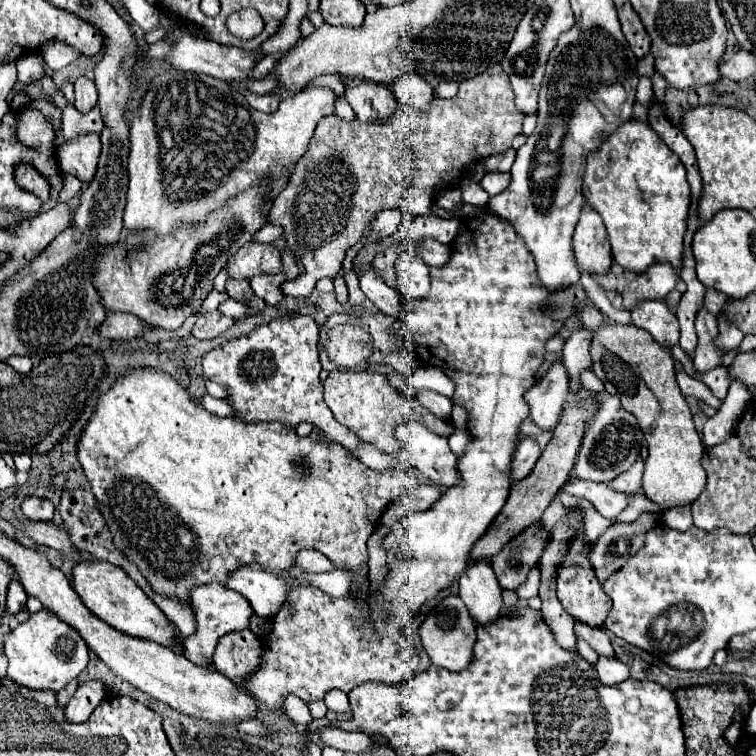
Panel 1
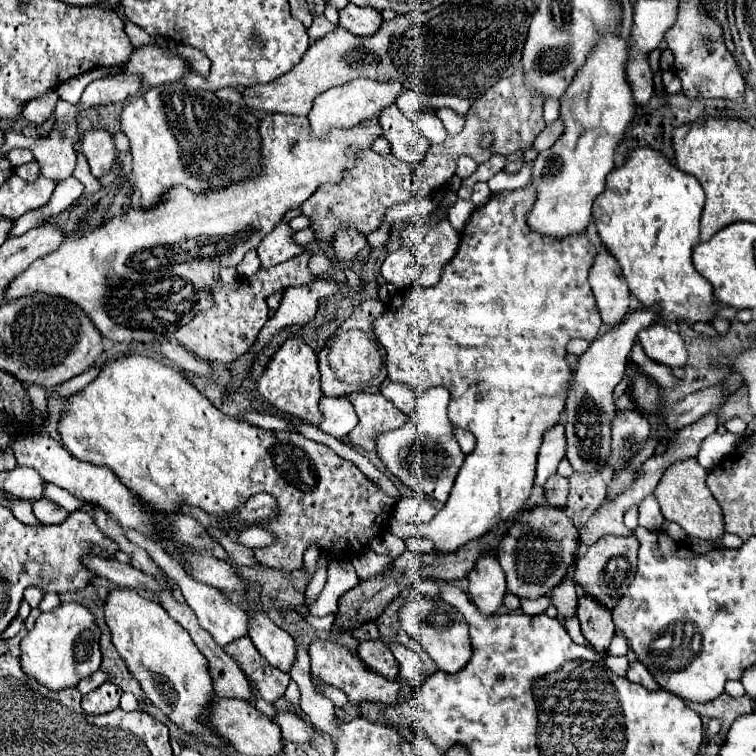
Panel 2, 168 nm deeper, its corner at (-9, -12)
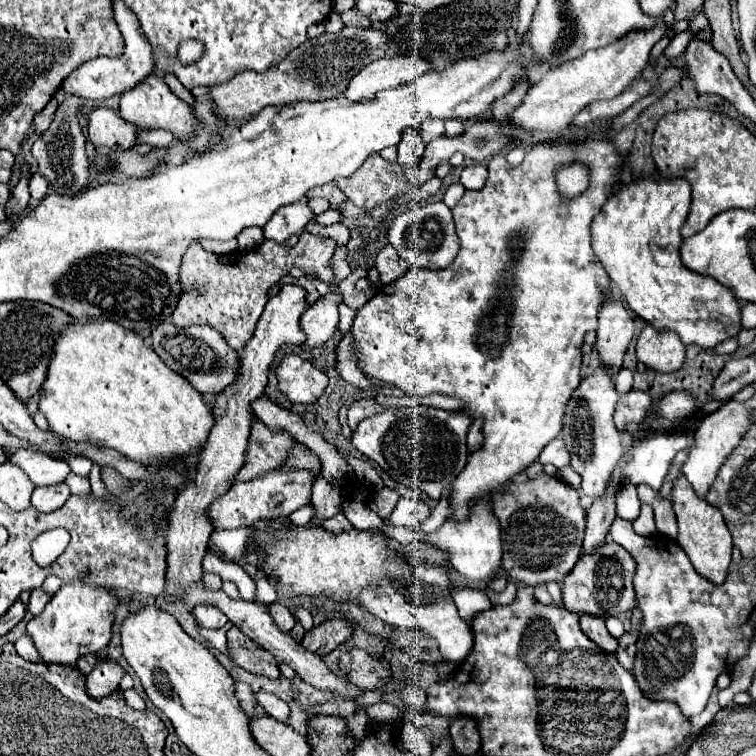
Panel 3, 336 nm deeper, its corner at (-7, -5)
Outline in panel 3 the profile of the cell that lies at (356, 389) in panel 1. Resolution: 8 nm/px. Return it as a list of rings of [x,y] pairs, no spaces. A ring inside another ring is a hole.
[[[367,397],[367,399],[357,399],[355,403],[351,403],[349,407],[349,417],[347,417],[347,425],[351,431],[357,429],[359,421],[363,421],[365,417],[373,417],[373,413],[381,413],[383,409],[387,409],[385,405],[379,405],[375,401],[375,397]]]

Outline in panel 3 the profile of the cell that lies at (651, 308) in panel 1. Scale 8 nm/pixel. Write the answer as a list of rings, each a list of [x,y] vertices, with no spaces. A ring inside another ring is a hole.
[[[647,325],[637,339],[637,359],[655,371],[671,373],[681,369],[685,361],[685,345],[675,333],[659,333]]]

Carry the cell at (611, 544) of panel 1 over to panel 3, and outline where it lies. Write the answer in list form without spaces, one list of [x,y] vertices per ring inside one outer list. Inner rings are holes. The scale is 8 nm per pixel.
[[[603,543],[599,545],[599,551],[587,553],[587,557],[581,555],[575,569],[565,577],[565,589],[563,589],[563,603],[565,609],[573,613],[589,613],[597,617],[617,617],[619,613],[631,611],[635,607],[635,591],[633,591],[633,573],[635,573],[635,561],[633,557],[617,543]]]

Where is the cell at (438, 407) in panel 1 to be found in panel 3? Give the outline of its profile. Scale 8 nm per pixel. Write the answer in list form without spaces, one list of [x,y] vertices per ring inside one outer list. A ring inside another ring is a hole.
[[[482,419],[475,420],[473,427],[471,427],[471,429],[469,429],[469,433],[467,433],[467,447],[469,447],[469,451],[471,451],[471,453],[473,453],[473,451],[477,451],[477,449],[483,445],[483,435],[481,435],[482,425]]]

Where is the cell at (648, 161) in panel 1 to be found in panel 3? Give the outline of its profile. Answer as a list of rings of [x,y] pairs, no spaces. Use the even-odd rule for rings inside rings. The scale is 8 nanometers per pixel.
[[[637,177],[621,185],[601,207],[591,223],[593,251],[603,263],[627,305],[655,329],[675,331],[685,345],[697,343],[709,351],[741,329],[737,299],[711,277],[699,277],[683,269],[679,245],[683,243],[681,225],[687,221],[691,183],[685,177],[653,179]]]

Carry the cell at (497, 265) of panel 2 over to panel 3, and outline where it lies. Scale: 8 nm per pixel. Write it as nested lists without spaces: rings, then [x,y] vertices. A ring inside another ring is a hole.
[[[589,135],[585,141],[577,141],[573,145],[557,145],[551,147],[547,143],[535,143],[523,163],[519,167],[511,167],[503,155],[495,155],[487,169],[489,169],[489,179],[485,183],[483,189],[479,191],[465,191],[463,199],[455,205],[453,209],[453,219],[457,225],[457,235],[461,241],[461,249],[455,257],[455,261],[441,269],[441,271],[427,271],[421,267],[409,267],[407,273],[391,283],[391,285],[381,285],[381,289],[377,289],[375,297],[363,305],[357,315],[355,315],[355,323],[351,327],[353,337],[355,337],[355,349],[359,353],[359,365],[361,369],[367,373],[367,377],[375,377],[383,383],[395,385],[401,391],[413,395],[413,397],[421,397],[431,394],[431,391],[439,391],[445,395],[451,395],[455,399],[459,399],[463,403],[463,413],[467,413],[473,421],[475,419],[483,419],[483,445],[479,451],[469,455],[469,461],[465,465],[465,469],[459,473],[459,477],[453,481],[451,491],[449,491],[449,503],[451,503],[451,513],[449,519],[451,521],[467,521],[467,515],[471,511],[471,503],[477,499],[487,499],[493,493],[503,493],[507,489],[509,483],[515,481],[515,477],[519,473],[525,473],[527,467],[537,461],[539,453],[543,451],[543,447],[553,441],[561,427],[563,427],[563,415],[565,415],[565,405],[571,399],[571,393],[575,391],[575,387],[581,381],[579,375],[579,367],[581,367],[581,351],[579,345],[583,345],[583,337],[589,331],[597,329],[597,311],[599,305],[605,297],[611,295],[611,285],[609,285],[609,277],[603,269],[603,265],[599,265],[599,259],[595,257],[595,251],[591,249],[591,221],[593,217],[599,213],[599,209],[603,207],[603,203],[607,201],[609,193],[611,193],[611,185],[617,183],[617,165],[621,163],[621,153],[613,147],[611,139],[605,135]],[[569,161],[583,161],[591,167],[591,185],[589,189],[575,197],[573,201],[559,201],[559,193],[555,187],[555,167],[569,163]]]

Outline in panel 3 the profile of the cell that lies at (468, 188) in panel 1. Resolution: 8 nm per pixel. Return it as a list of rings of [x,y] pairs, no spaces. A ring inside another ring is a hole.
[[[469,165],[461,171],[461,183],[465,189],[483,189],[487,181],[487,167],[485,165]]]

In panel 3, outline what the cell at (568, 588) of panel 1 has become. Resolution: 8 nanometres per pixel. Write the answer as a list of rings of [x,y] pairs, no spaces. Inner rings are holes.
[[[581,615],[579,625],[581,625],[583,633],[585,633],[591,641],[595,641],[601,649],[605,649],[607,653],[611,653],[611,651],[617,649],[617,639],[611,637],[611,633],[607,631],[607,627],[605,627],[605,619],[597,619],[597,617]]]

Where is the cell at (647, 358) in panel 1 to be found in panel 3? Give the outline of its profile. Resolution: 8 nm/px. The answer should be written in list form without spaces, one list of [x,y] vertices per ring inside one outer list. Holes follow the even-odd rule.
[[[681,473],[673,481],[669,499],[671,499],[673,511],[677,515],[677,523],[679,523],[677,541],[685,549],[693,567],[709,581],[723,583],[723,579],[727,577],[727,569],[731,563],[731,549],[733,549],[733,539],[727,529],[727,523],[723,521],[723,513],[719,513],[719,509],[711,507],[711,503],[705,501],[703,497],[701,499],[695,497],[695,489],[691,489],[691,485],[687,485],[687,479],[683,479]]]

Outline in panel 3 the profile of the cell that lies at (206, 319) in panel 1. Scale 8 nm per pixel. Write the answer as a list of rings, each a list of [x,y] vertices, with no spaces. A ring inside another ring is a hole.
[[[303,233],[295,247],[263,241],[255,247],[255,251],[245,251],[239,255],[215,255],[207,253],[199,243],[191,243],[181,267],[185,279],[185,295],[181,295],[171,319],[177,327],[209,325],[225,337],[231,349],[239,351],[255,331],[255,325],[267,303],[267,291],[293,267],[301,269],[303,273],[315,273],[317,279],[331,283],[335,279],[331,265],[333,253],[333,239],[315,237],[311,233]]]

